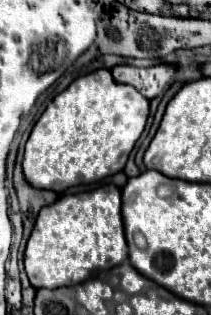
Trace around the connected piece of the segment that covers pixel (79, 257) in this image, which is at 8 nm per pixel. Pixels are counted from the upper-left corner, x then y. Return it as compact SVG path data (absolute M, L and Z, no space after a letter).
M103 184L93 192L59 196L37 216L35 228L25 248L25 272L33 288L61 288L85 282L95 270L115 268L127 258L127 242L121 218L121 190L115 184Z

